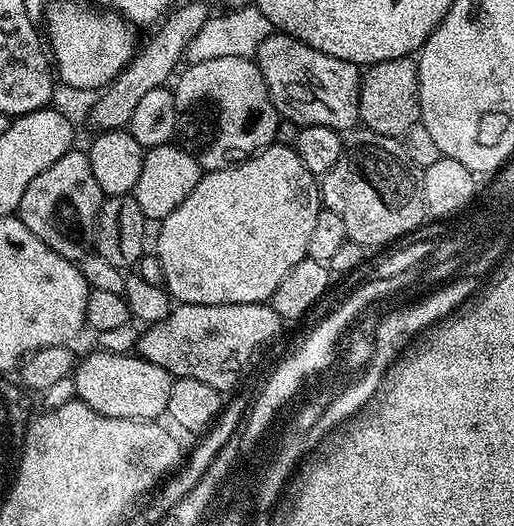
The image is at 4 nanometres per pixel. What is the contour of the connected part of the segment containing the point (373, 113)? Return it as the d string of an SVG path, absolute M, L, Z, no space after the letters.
M405 56L369 65L361 73L360 79L362 85L358 99L358 118L370 131L402 138L408 130L412 130L412 126L420 123L422 111L417 59Z

